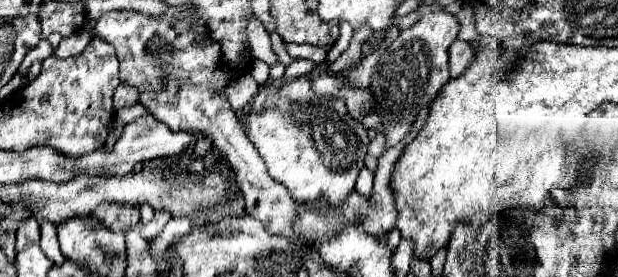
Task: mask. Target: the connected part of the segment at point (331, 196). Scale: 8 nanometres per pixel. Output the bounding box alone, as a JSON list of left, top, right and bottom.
[247,77,369,207]

